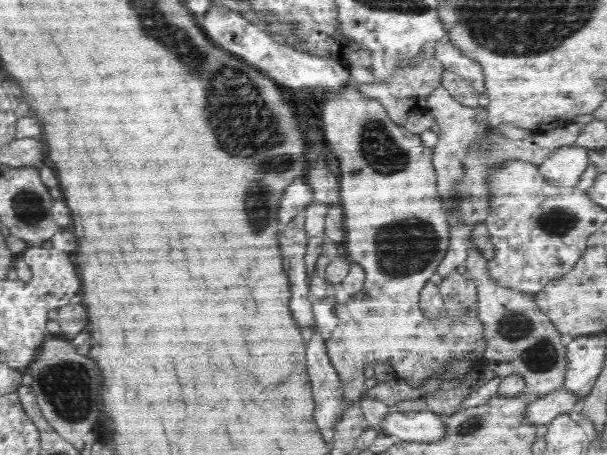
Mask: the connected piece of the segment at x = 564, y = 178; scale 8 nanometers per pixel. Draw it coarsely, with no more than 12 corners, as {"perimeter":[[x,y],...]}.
{"perimeter":[[563,146],[539,164],[552,186],[574,188],[588,149]]}

